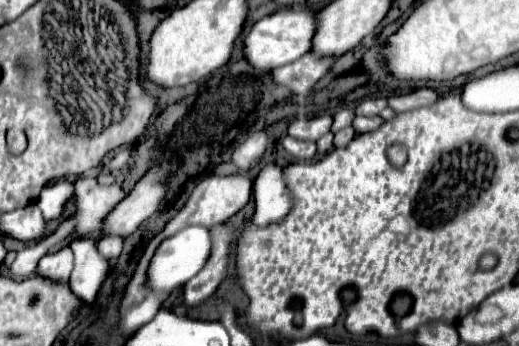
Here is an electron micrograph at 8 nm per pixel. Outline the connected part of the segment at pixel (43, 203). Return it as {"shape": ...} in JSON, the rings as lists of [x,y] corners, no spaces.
{"shape":[[[60,180],[52,186],[46,186],[42,192],[40,192],[40,198],[38,198],[38,208],[42,210],[44,218],[46,220],[52,220],[52,218],[58,218],[64,210],[64,204],[72,198],[72,184],[66,182],[66,180]]]}

